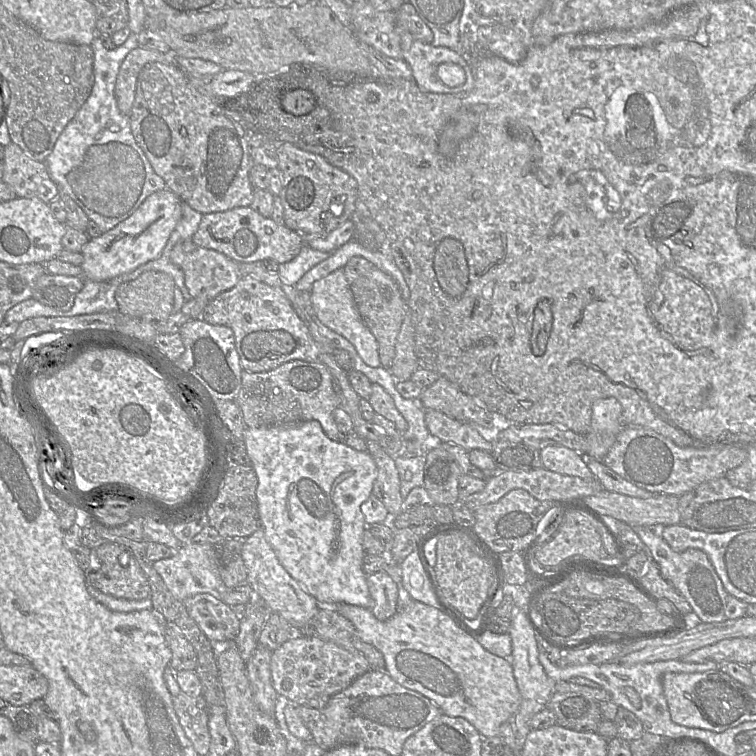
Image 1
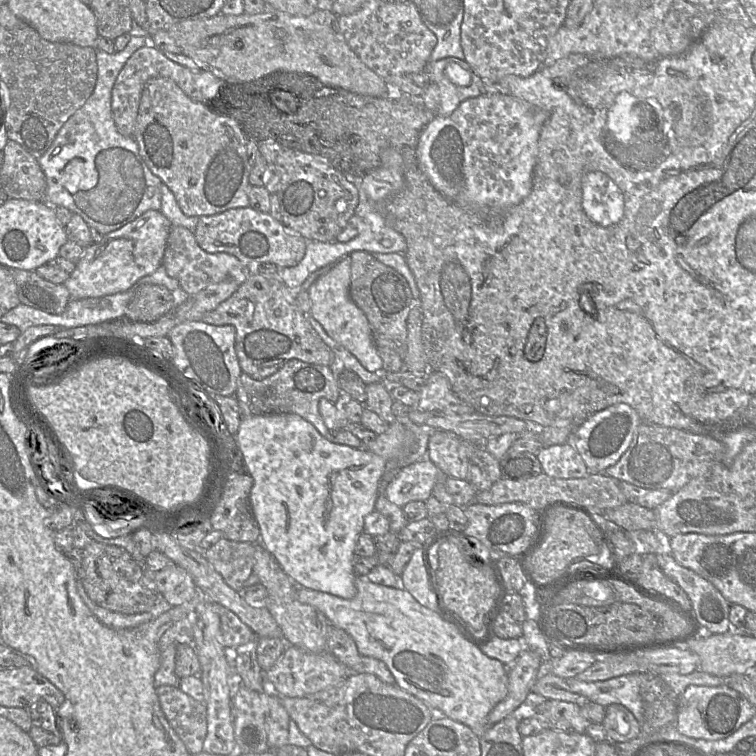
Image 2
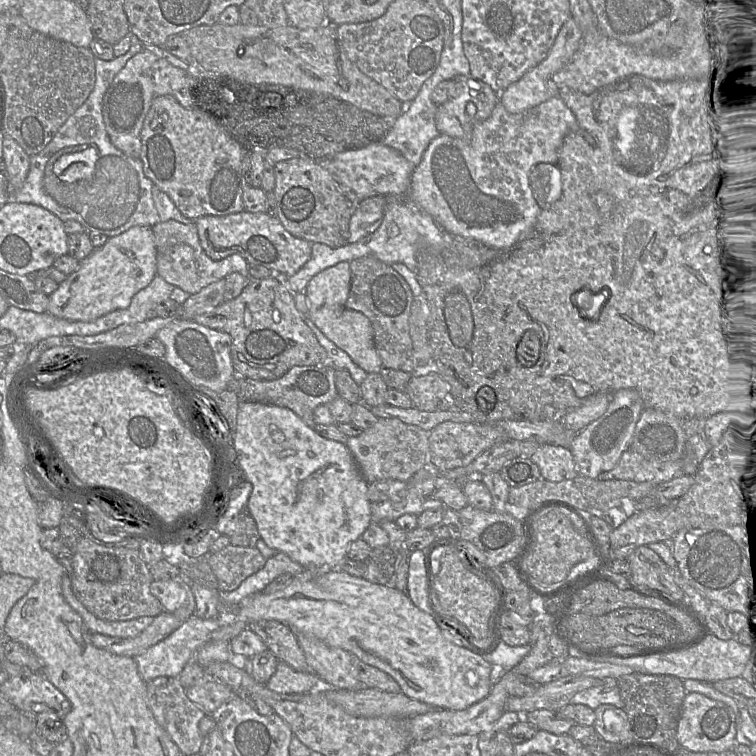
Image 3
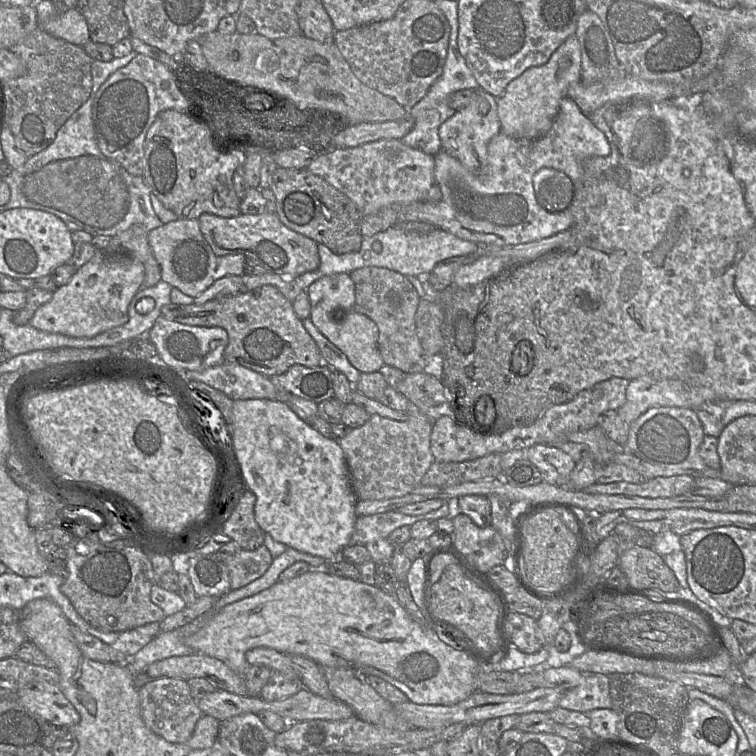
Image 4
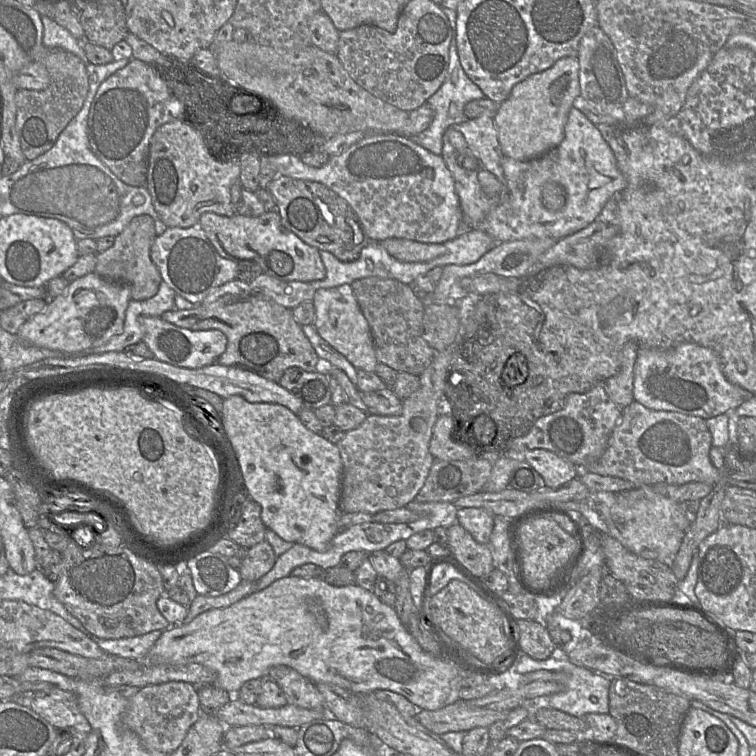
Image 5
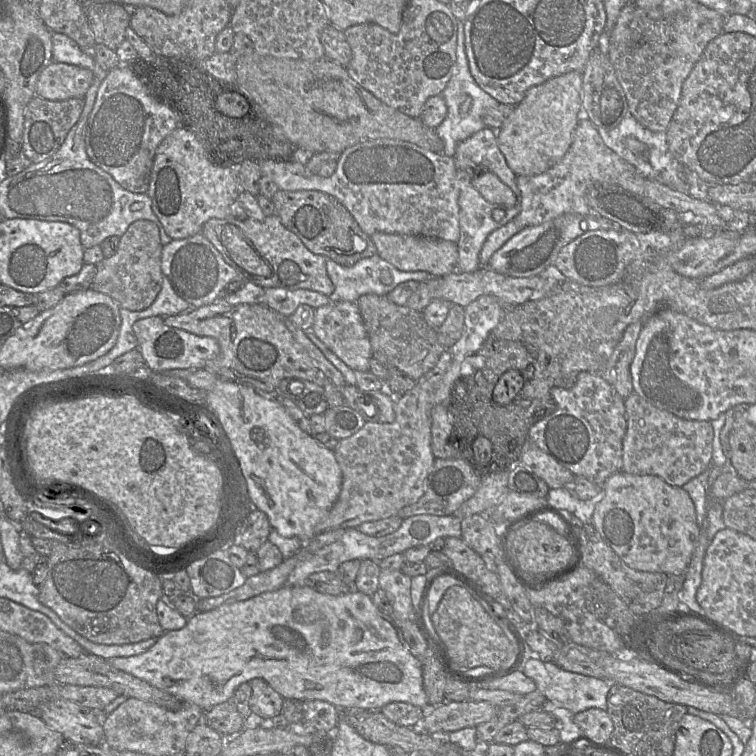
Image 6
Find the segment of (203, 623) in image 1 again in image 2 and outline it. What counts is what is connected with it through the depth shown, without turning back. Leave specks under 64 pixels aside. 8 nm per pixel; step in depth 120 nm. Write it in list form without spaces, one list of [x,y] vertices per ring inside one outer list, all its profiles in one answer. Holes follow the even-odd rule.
[[[212,603],[212,610],[220,619],[220,644],[223,647],[236,649],[257,638],[254,632],[226,607]]]

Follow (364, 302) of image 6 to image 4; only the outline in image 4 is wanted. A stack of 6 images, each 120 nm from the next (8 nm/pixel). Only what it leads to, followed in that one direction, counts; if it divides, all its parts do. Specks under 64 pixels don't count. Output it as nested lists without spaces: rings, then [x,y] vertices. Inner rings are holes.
[[[375,266],[356,269],[349,275],[355,286],[353,311],[366,315],[377,325],[377,347],[384,364],[398,368],[405,374],[433,369],[435,361],[426,357],[416,334],[415,314],[420,297],[408,277]]]

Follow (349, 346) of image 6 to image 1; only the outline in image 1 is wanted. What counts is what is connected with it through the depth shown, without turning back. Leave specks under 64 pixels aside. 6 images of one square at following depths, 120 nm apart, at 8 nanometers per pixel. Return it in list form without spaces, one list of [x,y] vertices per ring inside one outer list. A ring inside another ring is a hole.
[[[343,268],[315,281],[311,287],[311,309],[313,314],[328,328],[346,338],[356,349],[361,359],[370,367],[381,366],[378,342],[363,322],[352,292],[345,278]]]

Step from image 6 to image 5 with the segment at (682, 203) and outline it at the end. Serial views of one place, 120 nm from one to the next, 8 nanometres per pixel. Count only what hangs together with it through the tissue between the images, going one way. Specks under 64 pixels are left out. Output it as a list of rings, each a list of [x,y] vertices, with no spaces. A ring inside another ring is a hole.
[[[575,106],[569,112],[565,137],[558,146],[528,161],[519,161],[504,155],[501,165],[506,178],[507,198],[475,227],[489,234],[496,243],[546,237],[561,239],[571,235],[598,219],[609,199],[627,186],[616,157],[599,129]]]

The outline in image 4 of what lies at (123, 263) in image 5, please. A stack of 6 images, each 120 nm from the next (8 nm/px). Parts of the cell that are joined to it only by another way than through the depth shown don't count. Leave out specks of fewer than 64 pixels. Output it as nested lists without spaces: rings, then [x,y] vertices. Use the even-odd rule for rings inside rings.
[[[132,225],[127,230],[113,236],[111,238],[109,244],[107,245],[107,247],[104,250],[97,250],[97,251],[105,251],[106,253],[127,254],[128,256],[141,262],[145,269],[145,277],[144,277],[143,283],[141,284],[141,288],[148,288],[148,287],[155,286],[159,281],[161,281],[161,269],[160,269],[159,264],[157,263],[157,261],[155,260],[155,258],[153,256],[152,250],[148,243],[147,234],[148,234],[148,232],[146,232],[143,229],[142,225]]]

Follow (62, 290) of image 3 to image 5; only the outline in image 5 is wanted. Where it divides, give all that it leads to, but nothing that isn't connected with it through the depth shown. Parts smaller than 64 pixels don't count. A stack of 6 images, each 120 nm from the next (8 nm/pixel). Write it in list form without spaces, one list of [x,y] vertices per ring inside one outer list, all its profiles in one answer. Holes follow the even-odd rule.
[[[92,272],[69,283],[65,292],[27,320],[17,335],[33,346],[66,353],[101,346],[123,332],[130,300],[131,290],[127,284],[107,281]]]

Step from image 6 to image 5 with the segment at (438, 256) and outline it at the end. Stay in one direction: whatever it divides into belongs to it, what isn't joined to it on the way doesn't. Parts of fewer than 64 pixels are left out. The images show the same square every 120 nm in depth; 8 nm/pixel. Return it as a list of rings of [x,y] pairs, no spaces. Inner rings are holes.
[[[388,238],[380,242],[387,252],[401,262],[428,262],[445,252],[443,243],[421,243]]]

